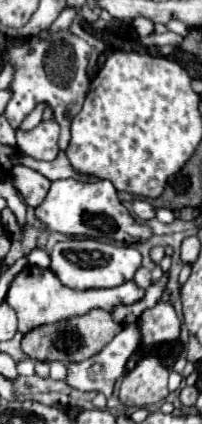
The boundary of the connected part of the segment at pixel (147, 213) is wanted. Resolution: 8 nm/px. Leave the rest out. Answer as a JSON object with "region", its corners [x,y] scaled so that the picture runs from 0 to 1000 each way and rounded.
{"region":[[[723,469],[663,474],[663,502],[673,502],[703,521],[733,521],[733,517],[762,517],[762,512],[772,512],[772,493],[762,493]]]}

